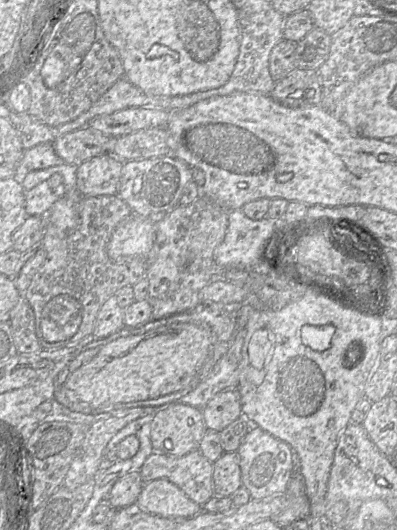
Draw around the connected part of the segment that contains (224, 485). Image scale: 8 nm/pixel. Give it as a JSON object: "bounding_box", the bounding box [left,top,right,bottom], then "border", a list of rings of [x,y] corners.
{"bounding_box":[213,451,241,498],"border":[[[237,451],[224,452],[213,464],[214,494],[232,498],[241,485],[241,470]]]}

